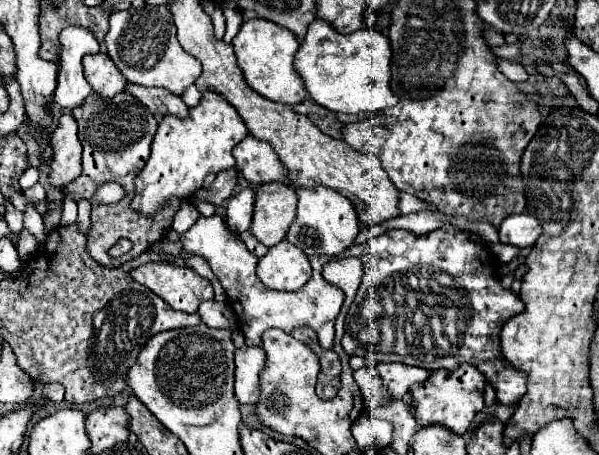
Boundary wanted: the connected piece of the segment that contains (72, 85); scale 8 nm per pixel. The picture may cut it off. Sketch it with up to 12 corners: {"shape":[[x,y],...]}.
{"shape":[[64,28],[54,102],[70,112],[92,92],[82,56],[98,54],[90,30]]}

